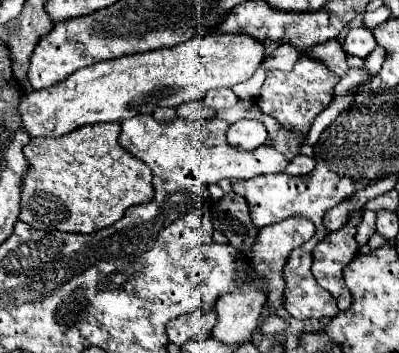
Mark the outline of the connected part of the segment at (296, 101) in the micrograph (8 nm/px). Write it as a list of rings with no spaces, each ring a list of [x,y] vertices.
[[[304,57],[294,65],[290,73],[268,71],[268,77],[260,89],[260,97],[256,103],[266,115],[276,117],[276,121],[280,121],[284,127],[300,135],[306,135],[316,115],[330,105],[336,83],[338,83],[338,77],[332,71],[328,71],[324,63]]]

